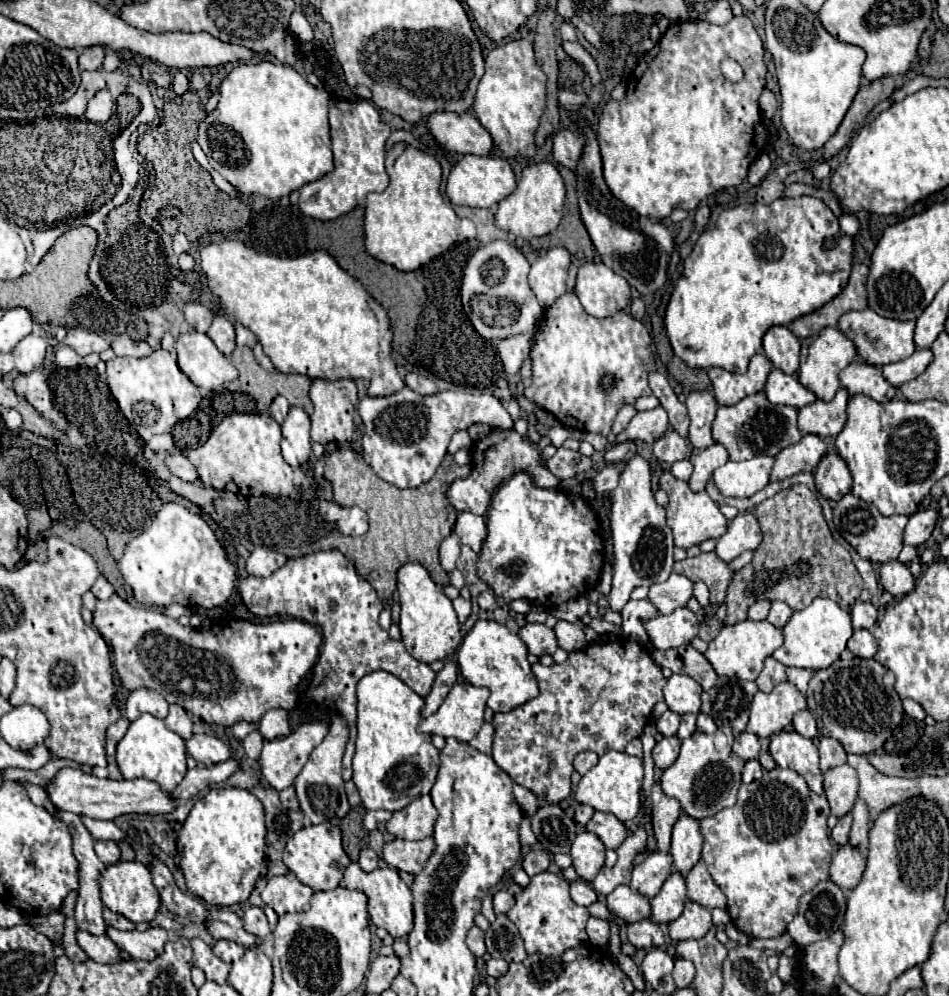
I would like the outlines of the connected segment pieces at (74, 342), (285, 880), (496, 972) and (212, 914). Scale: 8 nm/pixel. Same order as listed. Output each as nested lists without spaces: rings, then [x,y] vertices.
[[[68,328],[68,334],[66,334],[66,338],[60,344],[70,346],[80,356],[86,356],[90,352],[100,354],[102,350],[106,350],[110,346],[102,336],[98,336],[94,332],[88,332],[84,328]]]
[[[286,874],[270,878],[260,896],[278,916],[282,916],[286,912],[306,912],[306,908],[310,908],[312,894],[312,888],[300,884],[292,874]]]
[[[492,958],[492,960],[486,962],[486,970],[488,970],[488,976],[498,978],[498,976],[502,976],[502,974],[508,972],[508,962],[502,960],[502,958],[498,958],[498,960]]]
[[[210,908],[204,926],[206,926],[206,930],[208,930],[216,940],[220,940],[220,938],[224,938],[224,940],[234,940],[234,942],[238,942],[238,944],[242,944],[242,946],[246,946],[246,948],[256,946],[256,944],[260,942],[260,938],[250,936],[250,934],[242,928],[242,920],[240,920],[234,912],[230,912],[230,910],[226,910],[226,908]]]

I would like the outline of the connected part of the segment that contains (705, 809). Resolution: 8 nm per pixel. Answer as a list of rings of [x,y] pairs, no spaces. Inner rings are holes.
[[[698,714],[696,730],[698,732],[694,732],[690,738],[682,740],[680,756],[670,768],[664,770],[660,784],[666,796],[674,796],[680,802],[684,814],[702,820],[706,816],[714,816],[722,808],[728,808],[736,802],[736,792],[742,782],[740,772],[744,768],[744,760],[736,758],[732,752],[734,732],[730,726],[722,726],[716,730],[716,724],[710,716]]]

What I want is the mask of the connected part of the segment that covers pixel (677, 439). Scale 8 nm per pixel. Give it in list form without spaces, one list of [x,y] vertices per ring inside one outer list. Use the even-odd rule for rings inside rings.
[[[668,430],[662,438],[656,440],[654,456],[668,464],[674,464],[676,460],[684,460],[688,456],[686,440],[682,436],[678,436],[674,430]]]

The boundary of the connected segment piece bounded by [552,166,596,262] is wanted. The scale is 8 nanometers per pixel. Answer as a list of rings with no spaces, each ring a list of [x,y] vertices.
[[[558,166],[558,170],[564,178],[564,184],[566,184],[566,204],[564,204],[564,218],[558,226],[558,234],[554,232],[552,236],[556,236],[556,238],[552,238],[552,240],[554,240],[554,244],[568,248],[572,256],[590,262],[594,258],[596,250],[594,250],[594,244],[582,224],[580,212],[578,212],[576,176],[572,170],[568,170],[564,166]]]

